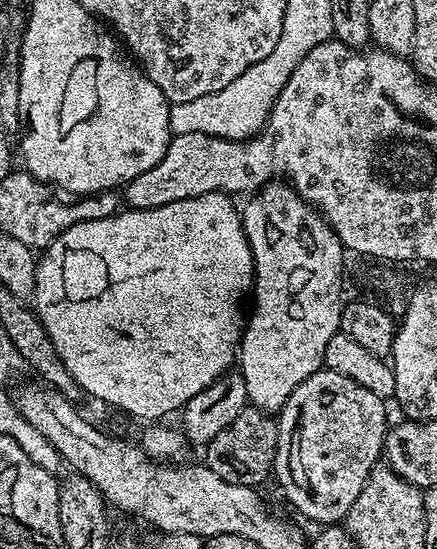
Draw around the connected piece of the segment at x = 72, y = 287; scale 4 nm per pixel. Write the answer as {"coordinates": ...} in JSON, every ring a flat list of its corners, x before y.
{"coordinates":[[210,192,197,198,185,198,181,202,169,202,169,206,153,206,152,208,127,208,109,218,101,218,93,222,81,222,69,226,50,246,42,249,35,269,35,298,33,311,39,317,61,362,65,362,65,370,73,374,77,386,88,397,100,400,103,404,112,404,143,422,159,422,162,416,170,412,178,413,193,398,193,394,201,394,205,386,213,383,236,363,237,353,243,339,245,327,245,308,243,299,248,299,255,283,255,259,251,253,249,242,245,238,243,217,240,209,226,192]]}

